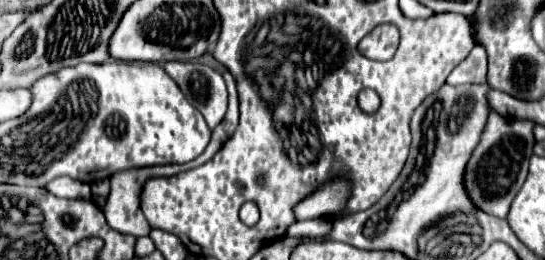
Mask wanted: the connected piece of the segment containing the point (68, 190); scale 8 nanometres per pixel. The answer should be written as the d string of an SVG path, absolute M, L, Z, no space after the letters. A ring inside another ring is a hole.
M55 178L47 186L47 190L51 194L63 196L63 198L85 198L85 200L91 198L91 186L77 182L77 180L71 180L71 178Z

